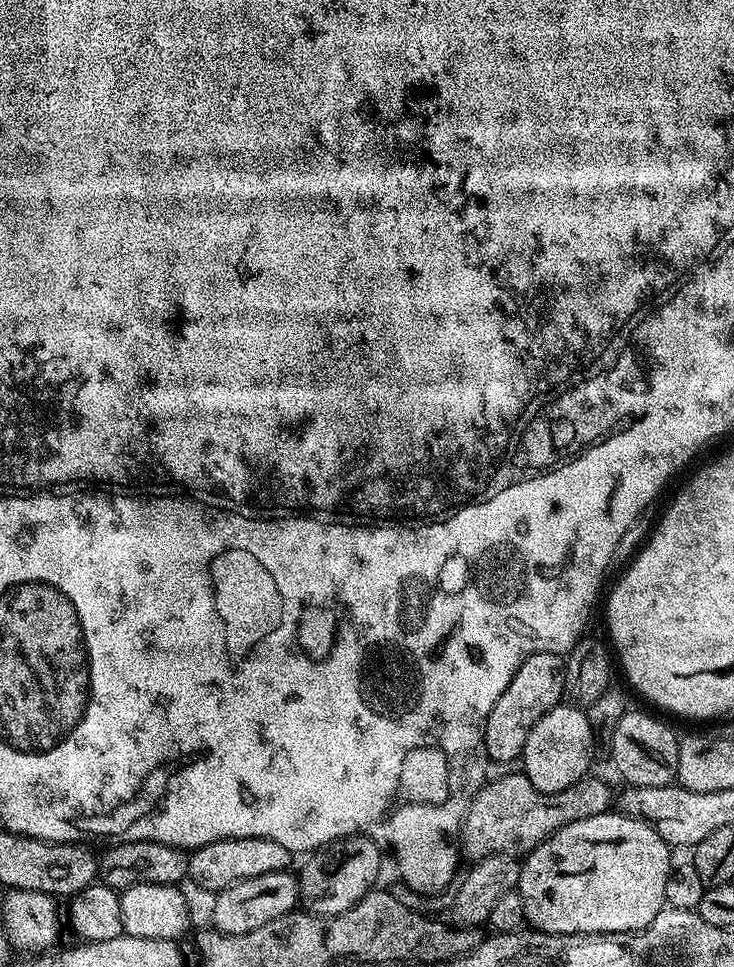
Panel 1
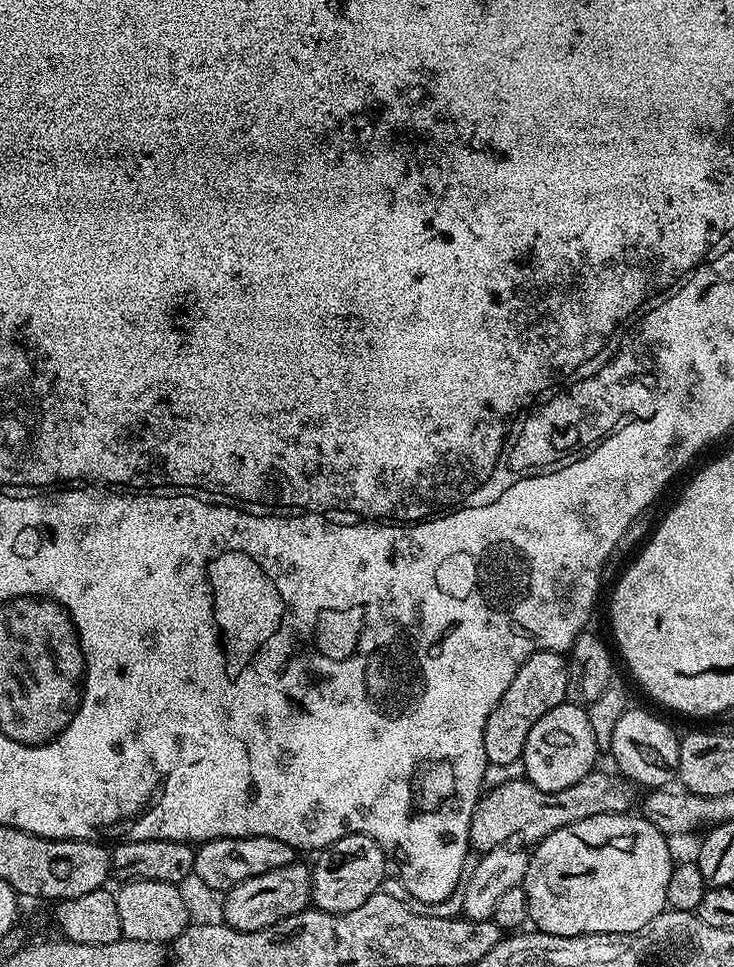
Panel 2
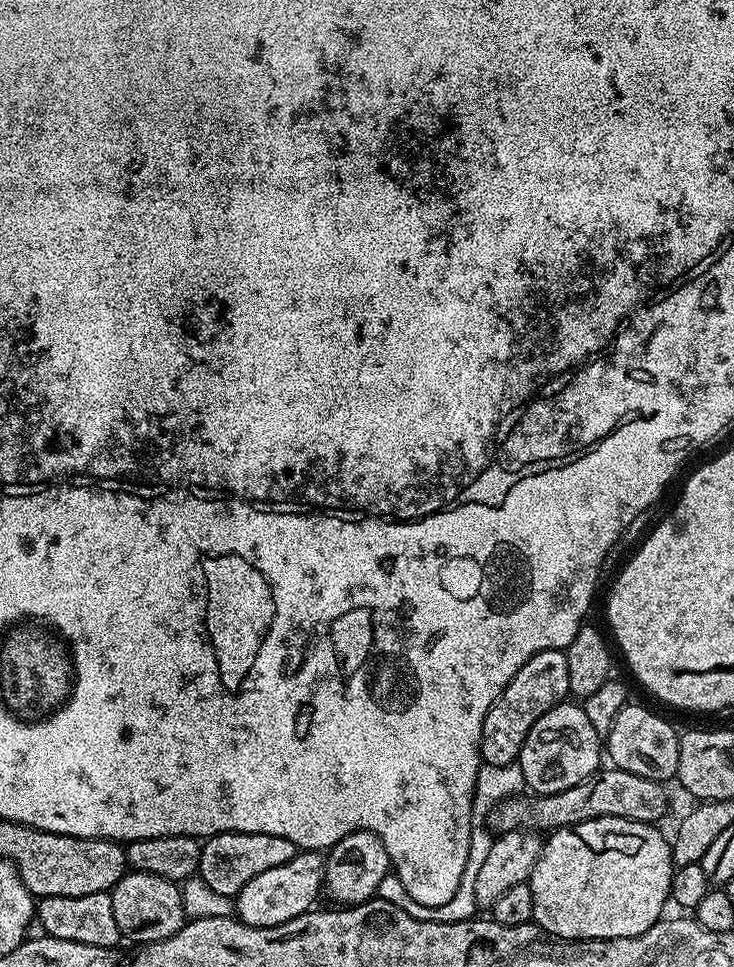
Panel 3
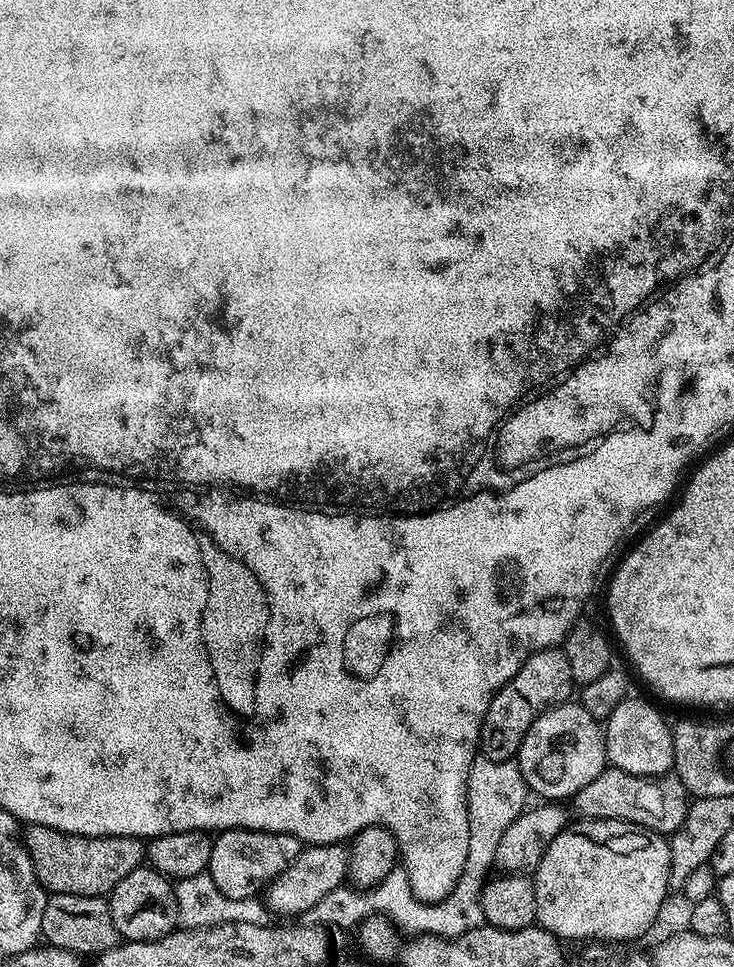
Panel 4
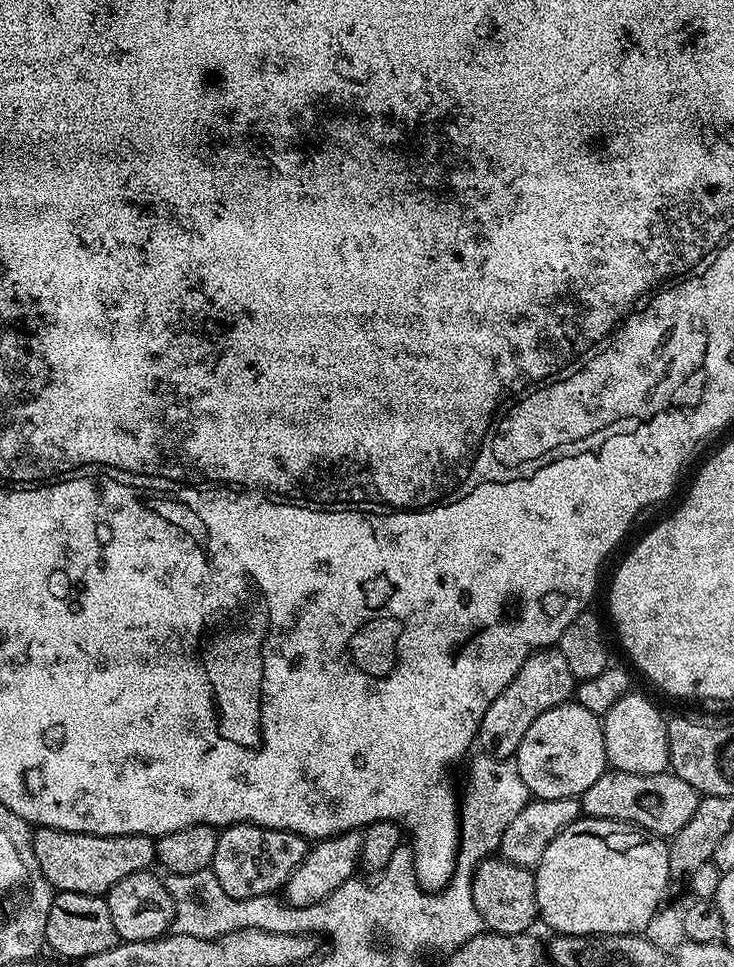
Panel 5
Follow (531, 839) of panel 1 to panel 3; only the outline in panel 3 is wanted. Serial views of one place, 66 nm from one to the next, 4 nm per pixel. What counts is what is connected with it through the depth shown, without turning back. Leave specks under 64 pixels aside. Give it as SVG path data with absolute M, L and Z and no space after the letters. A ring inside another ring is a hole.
M604 766L595 776L578 782L578 786L570 786L570 790L562 790L549 796L537 795L535 798L521 794L503 800L488 816L486 824L496 834L517 830L541 830L540 828L555 830L603 816L652 824L660 822L656 820L662 819L668 808L668 796L664 793L664 788L665 785L661 781L642 778L615 766Z

